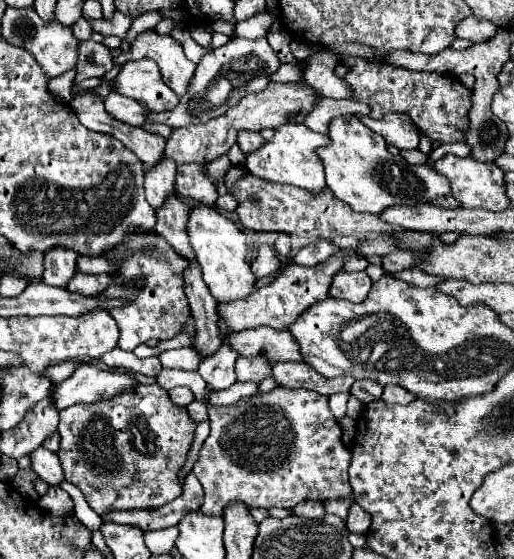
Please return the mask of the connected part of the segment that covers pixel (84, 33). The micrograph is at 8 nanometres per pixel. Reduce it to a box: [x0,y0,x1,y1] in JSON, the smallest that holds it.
[70,18,92,40]

